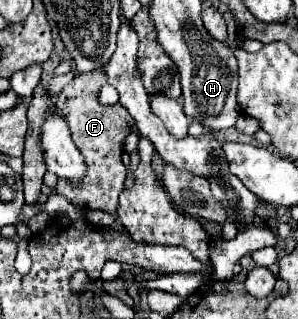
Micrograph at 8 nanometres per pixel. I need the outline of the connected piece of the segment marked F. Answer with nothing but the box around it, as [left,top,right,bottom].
[55,65,135,215]

